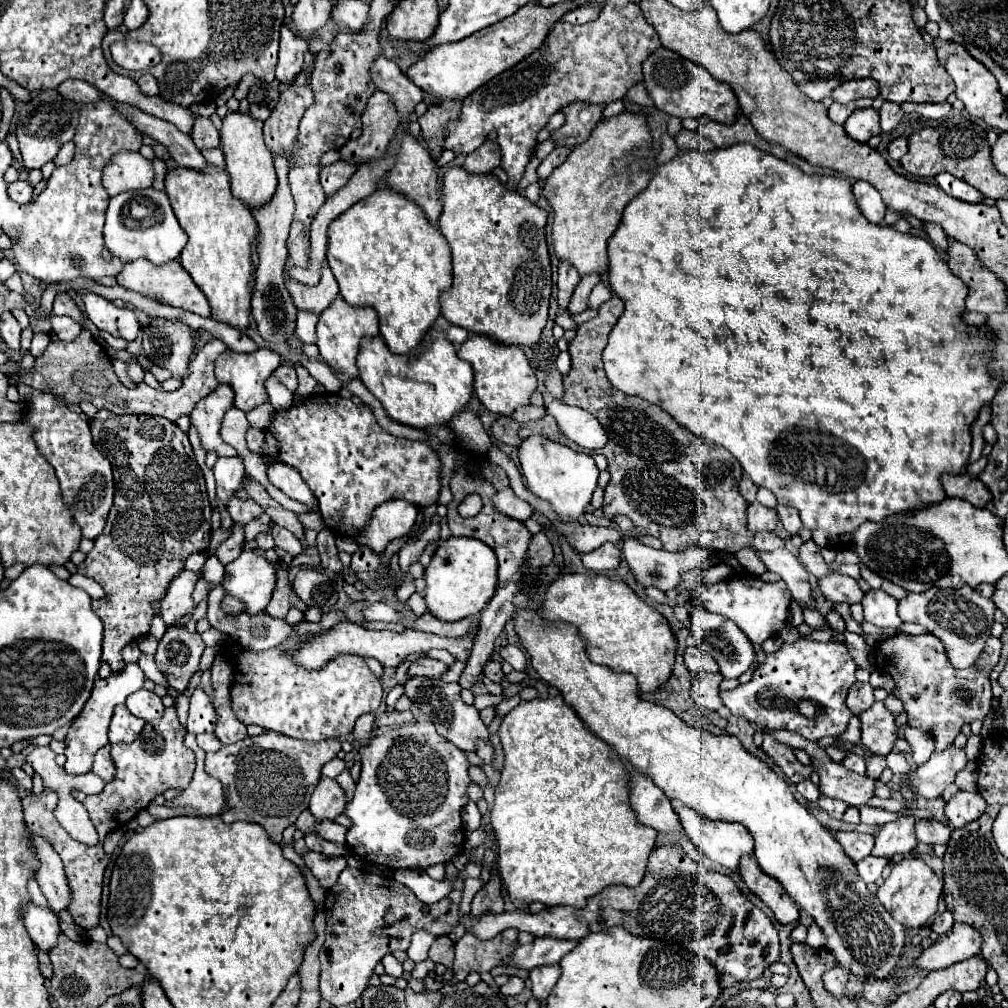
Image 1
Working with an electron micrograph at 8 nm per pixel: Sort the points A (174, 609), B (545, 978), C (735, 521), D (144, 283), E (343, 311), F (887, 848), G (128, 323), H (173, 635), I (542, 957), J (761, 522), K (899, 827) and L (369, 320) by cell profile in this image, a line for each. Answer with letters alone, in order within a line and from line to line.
A
B
C
D
E L
F K
G
H
I
J

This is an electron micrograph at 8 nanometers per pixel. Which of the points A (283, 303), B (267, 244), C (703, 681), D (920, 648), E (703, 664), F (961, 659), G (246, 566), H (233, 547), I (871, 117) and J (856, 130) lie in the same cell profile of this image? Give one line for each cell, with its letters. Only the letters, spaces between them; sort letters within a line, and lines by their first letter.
A B
C
D
E
F
G
H
I J

